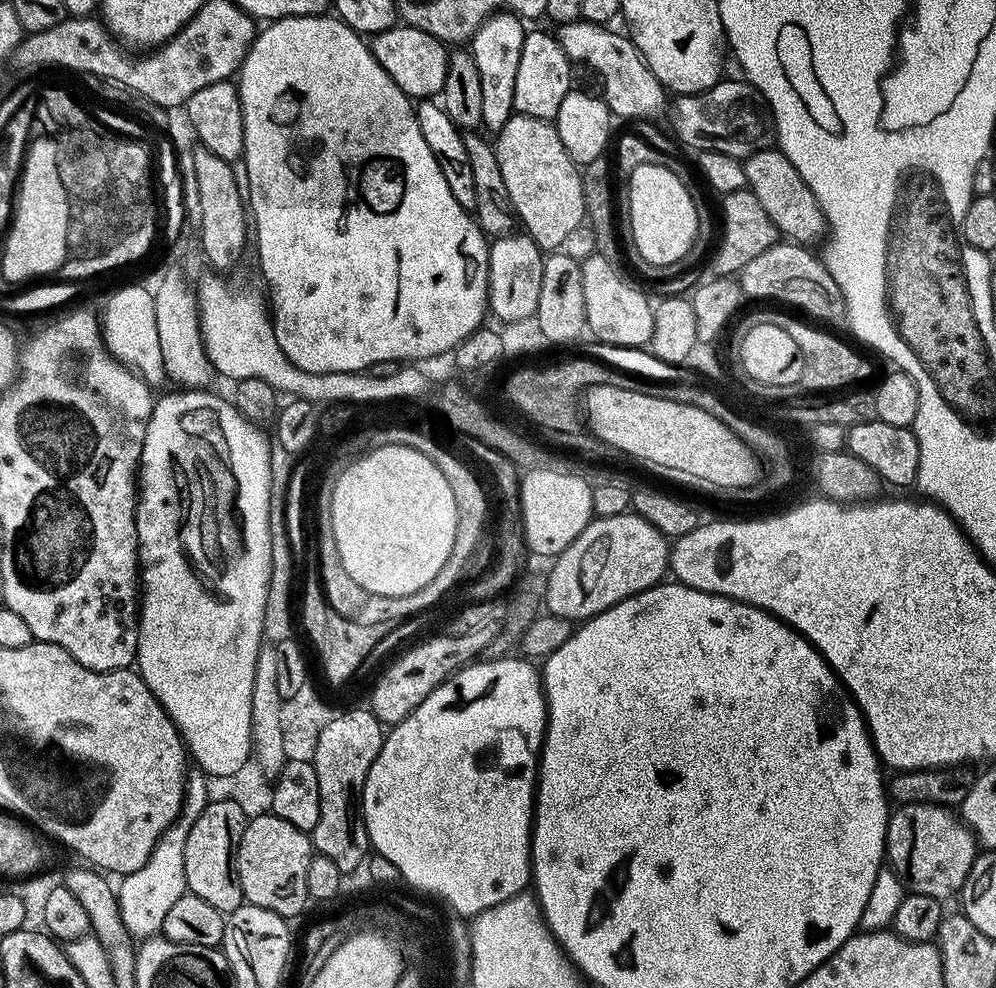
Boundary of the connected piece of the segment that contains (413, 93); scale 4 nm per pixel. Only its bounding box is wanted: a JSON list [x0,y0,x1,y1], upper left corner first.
[373,24,450,100]

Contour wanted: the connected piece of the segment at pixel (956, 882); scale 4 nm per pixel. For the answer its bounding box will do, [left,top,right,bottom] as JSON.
[885,804,979,902]

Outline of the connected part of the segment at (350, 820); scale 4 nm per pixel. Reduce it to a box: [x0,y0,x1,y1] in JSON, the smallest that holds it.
[310,706,384,860]

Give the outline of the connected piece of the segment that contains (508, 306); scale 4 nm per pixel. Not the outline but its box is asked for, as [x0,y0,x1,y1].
[488,234,545,322]

